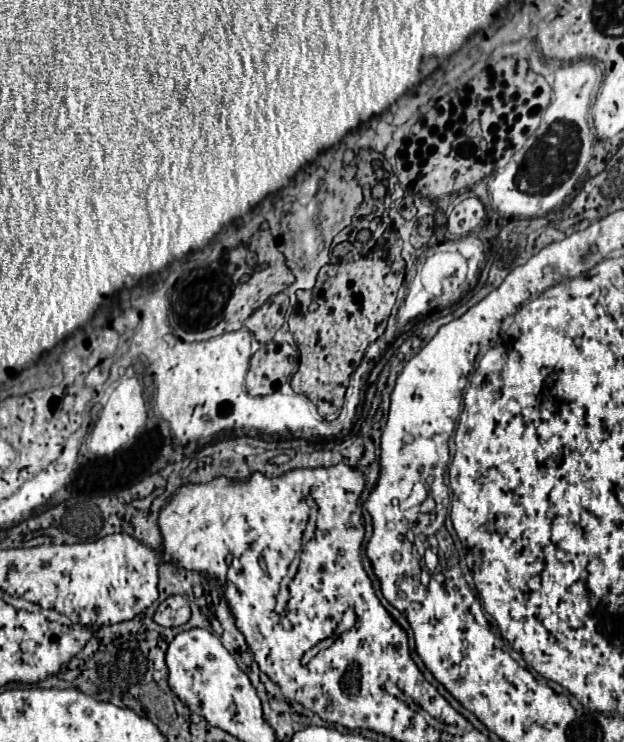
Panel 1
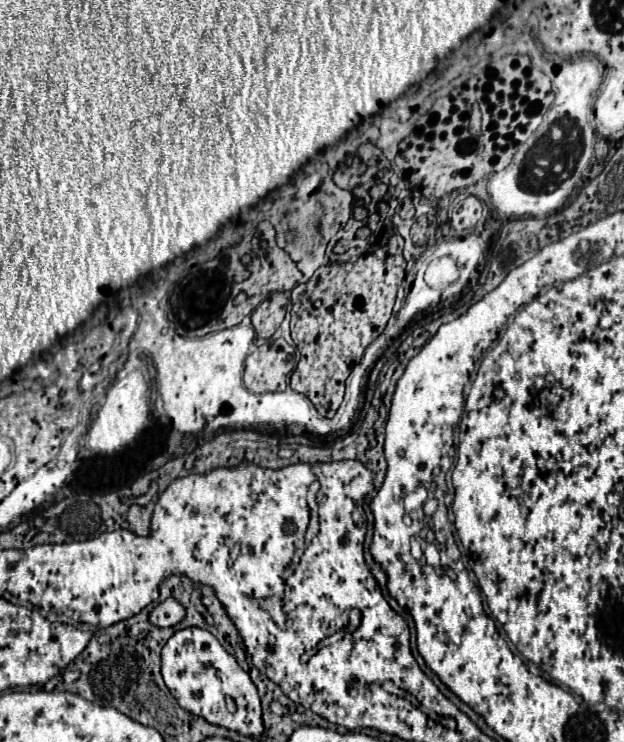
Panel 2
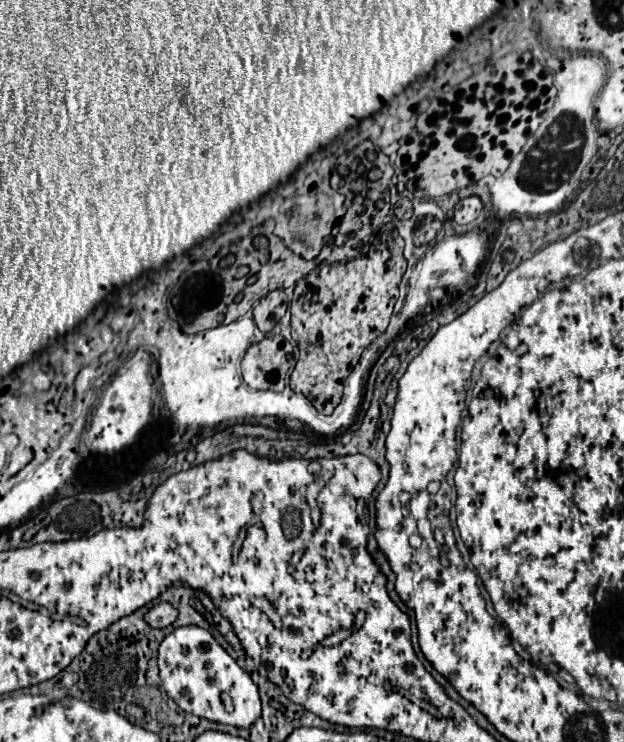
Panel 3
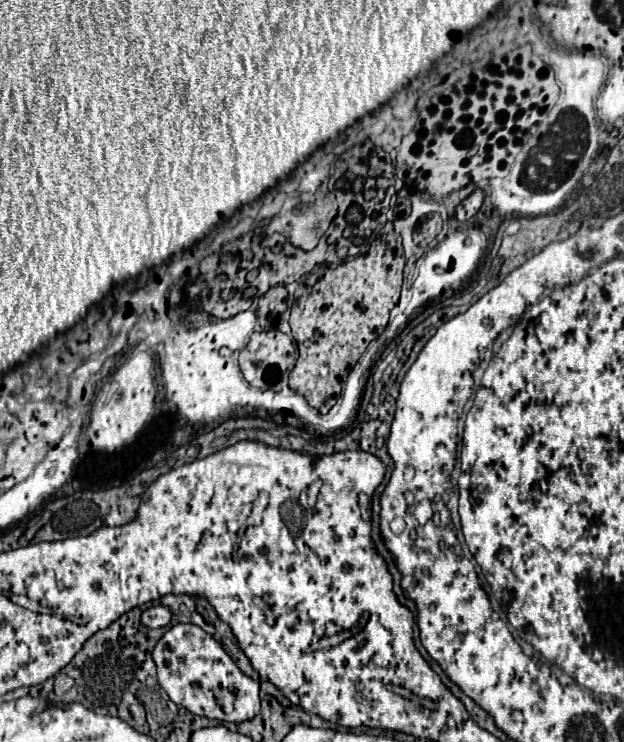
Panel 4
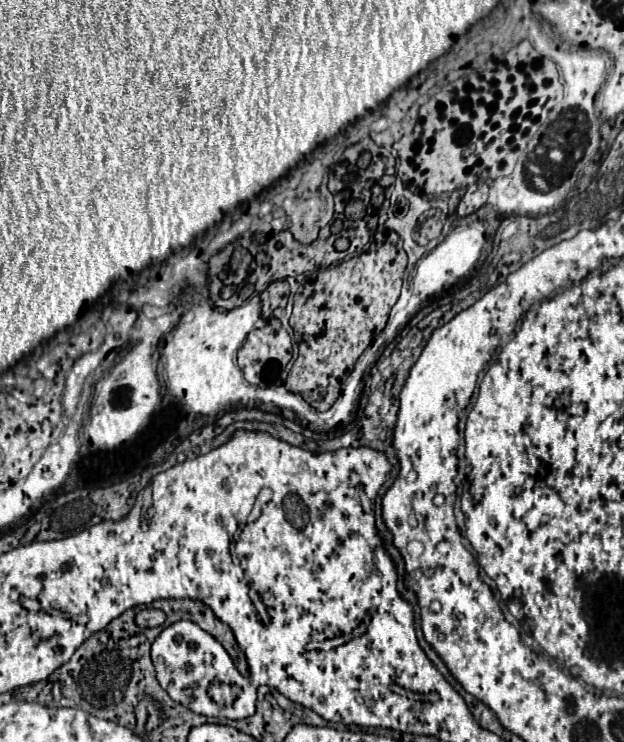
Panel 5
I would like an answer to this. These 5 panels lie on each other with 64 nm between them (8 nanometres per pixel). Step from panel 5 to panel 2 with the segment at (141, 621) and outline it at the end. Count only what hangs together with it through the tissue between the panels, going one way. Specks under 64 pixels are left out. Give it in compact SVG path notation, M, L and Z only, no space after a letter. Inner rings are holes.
M168 598L164 602L160 602L152 612L150 612L150 622L154 626L160 626L160 628L166 628L166 626L176 626L180 620L184 618L184 608L180 606L178 600L174 598Z

